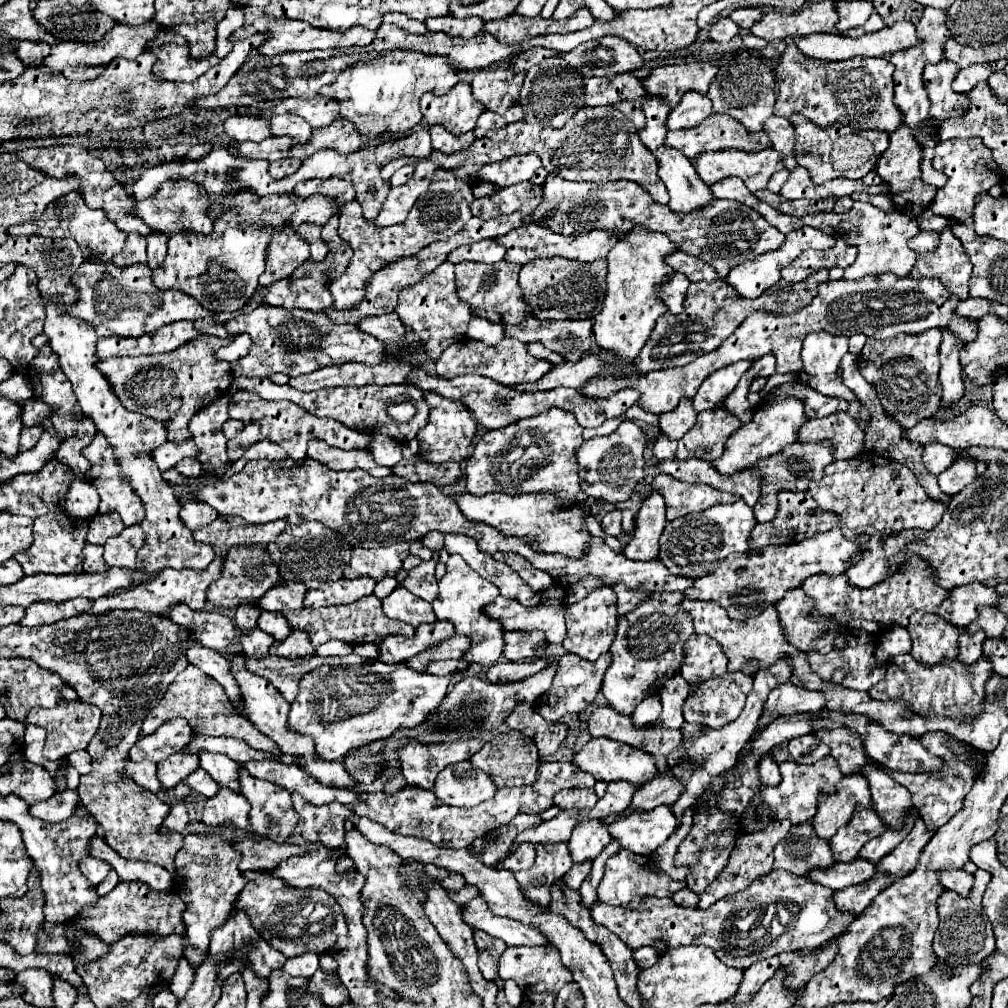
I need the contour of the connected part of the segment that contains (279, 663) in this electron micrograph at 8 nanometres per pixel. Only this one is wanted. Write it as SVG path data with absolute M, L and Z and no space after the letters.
M267 655L263 659L253 659L253 657L245 657L245 669L251 673L259 673L261 677L265 677L267 681L271 681L271 685L275 685L275 689L279 689L279 693L283 695L283 699L287 703L293 703L299 691L299 681L305 673L315 671L321 665L361 665L365 663L365 659L357 657L357 655L347 655L347 657L311 657L309 661L283 661L283 657L275 657L275 655Z

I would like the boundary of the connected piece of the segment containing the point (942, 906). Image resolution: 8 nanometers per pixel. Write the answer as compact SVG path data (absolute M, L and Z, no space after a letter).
M977 869L975 873L975 885L971 891L971 897L955 897L955 893L943 891L939 897L939 927L935 931L933 939L933 951L935 955L945 961L947 965L977 965L983 961L983 957L991 955L995 951L995 937L993 937L993 927L987 915L981 909L981 897L985 893L985 885L989 883L991 875L987 871Z

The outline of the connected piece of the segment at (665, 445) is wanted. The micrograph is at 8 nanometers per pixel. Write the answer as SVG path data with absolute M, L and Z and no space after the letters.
M659 433L657 441L653 445L653 455L663 461L667 457L675 457L675 449L677 449L677 441L671 441L667 435Z

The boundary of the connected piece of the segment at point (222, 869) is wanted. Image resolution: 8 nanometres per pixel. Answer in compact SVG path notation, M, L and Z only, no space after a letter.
M187 835L185 845L175 857L175 869L177 877L173 883L173 893L177 893L181 901L187 905L187 913L183 917L187 921L185 959L189 961L191 967L197 969L207 957L211 933L217 927L225 925L227 917L231 915L233 903L245 885L245 877L239 871L239 855L235 855L231 843L215 835L211 837Z

